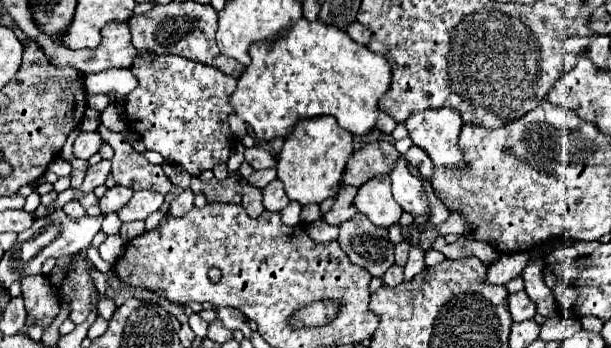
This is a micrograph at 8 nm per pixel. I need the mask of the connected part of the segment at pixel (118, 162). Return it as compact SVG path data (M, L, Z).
M98 126L98 134L106 144L114 148L114 156L110 162L114 164L116 184L132 190L154 190L164 196L172 190L172 182L166 178L162 166L150 164L144 154L136 152L126 142L122 132L112 132L106 126Z

